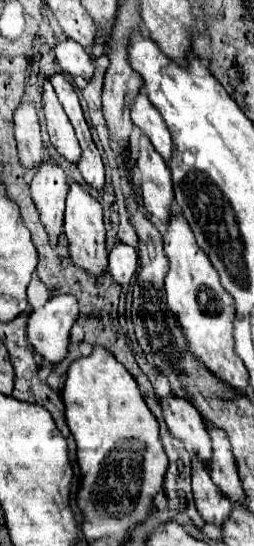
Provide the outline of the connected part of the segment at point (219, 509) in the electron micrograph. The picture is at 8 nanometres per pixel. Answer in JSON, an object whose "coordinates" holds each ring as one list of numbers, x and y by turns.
{"coordinates":[[196,454,192,456,192,490,196,508,202,514,206,522,212,522,216,526,222,526,222,522,230,516,232,504,226,502,224,494,220,494,220,488,212,482,208,468]]}

